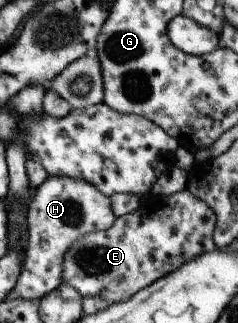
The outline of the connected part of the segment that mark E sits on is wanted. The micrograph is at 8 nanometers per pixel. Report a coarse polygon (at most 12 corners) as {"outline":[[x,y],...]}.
{"outline":[[150,196],[75,239],[61,283],[108,305],[216,249],[211,208]]}

